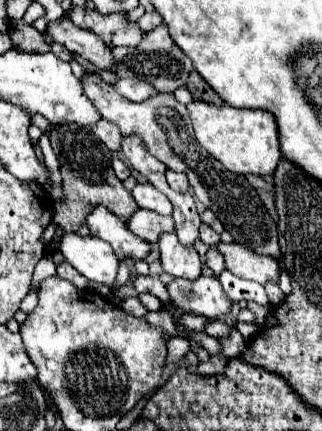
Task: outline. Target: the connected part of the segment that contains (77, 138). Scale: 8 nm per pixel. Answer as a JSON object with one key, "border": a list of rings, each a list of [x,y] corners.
{"border":[[[76,123],[60,125],[50,133],[50,143],[54,153],[62,163],[62,179],[64,179],[64,195],[66,199],[54,203],[54,221],[60,225],[62,233],[72,233],[80,227],[82,219],[90,215],[96,205],[104,205],[120,219],[128,221],[130,215],[138,209],[130,191],[124,189],[122,181],[112,171],[112,151],[90,131],[90,127],[82,127]]]}

